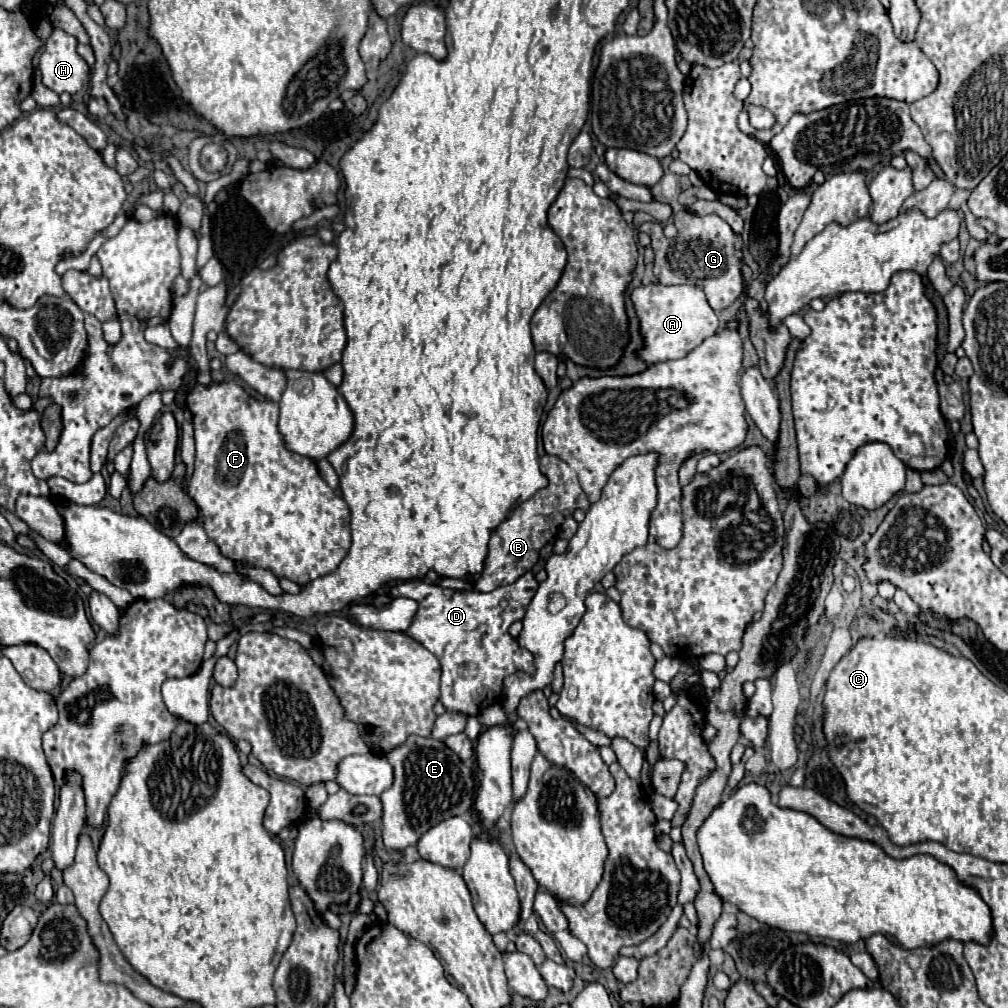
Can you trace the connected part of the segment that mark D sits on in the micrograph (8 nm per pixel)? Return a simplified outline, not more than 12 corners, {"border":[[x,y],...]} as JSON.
{"border":[[531,572],[493,592],[423,580],[405,630],[441,662],[441,702],[477,716],[503,678],[535,674],[509,634],[537,592]]}

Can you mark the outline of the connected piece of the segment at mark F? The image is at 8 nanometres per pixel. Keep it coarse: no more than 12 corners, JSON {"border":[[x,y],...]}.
{"border":[[187,396],[189,492],[231,560],[299,586],[351,546],[349,508],[283,446],[279,404]]}

